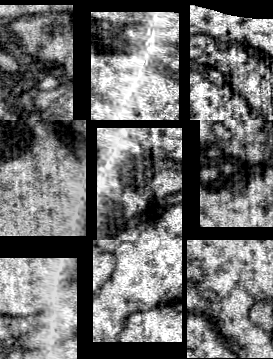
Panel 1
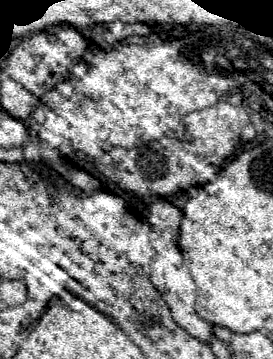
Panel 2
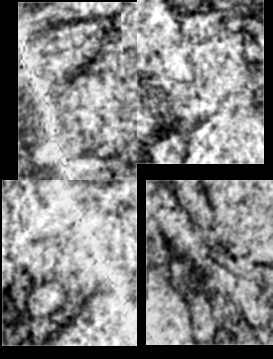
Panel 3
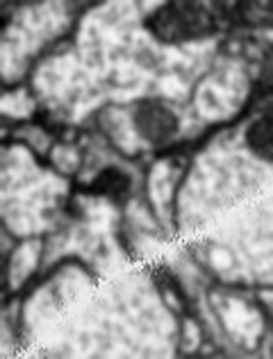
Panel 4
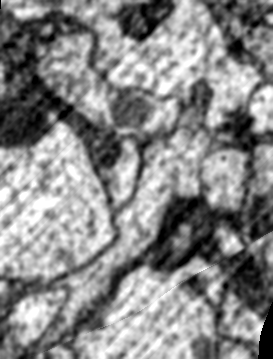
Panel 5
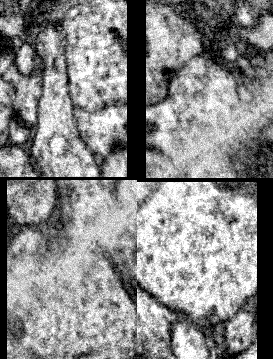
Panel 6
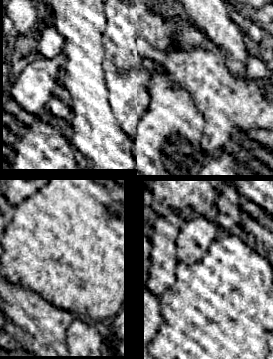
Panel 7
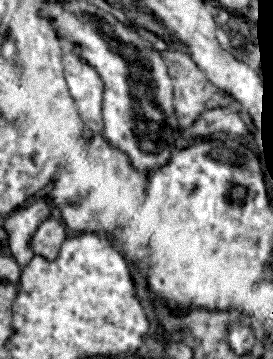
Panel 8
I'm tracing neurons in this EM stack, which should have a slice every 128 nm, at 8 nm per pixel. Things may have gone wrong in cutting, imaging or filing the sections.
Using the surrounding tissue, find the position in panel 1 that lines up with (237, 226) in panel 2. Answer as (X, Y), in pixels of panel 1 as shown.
(37, 195)

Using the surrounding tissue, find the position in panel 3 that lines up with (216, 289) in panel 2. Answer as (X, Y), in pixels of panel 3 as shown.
(246, 222)

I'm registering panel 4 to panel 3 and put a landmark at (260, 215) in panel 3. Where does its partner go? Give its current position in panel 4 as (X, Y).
(252, 232)

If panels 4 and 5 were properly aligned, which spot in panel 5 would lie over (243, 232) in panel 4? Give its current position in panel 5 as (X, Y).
(43, 227)

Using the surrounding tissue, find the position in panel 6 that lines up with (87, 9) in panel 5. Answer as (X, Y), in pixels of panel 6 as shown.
(201, 43)

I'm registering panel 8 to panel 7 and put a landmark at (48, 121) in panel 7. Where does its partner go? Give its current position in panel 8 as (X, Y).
(33, 136)

